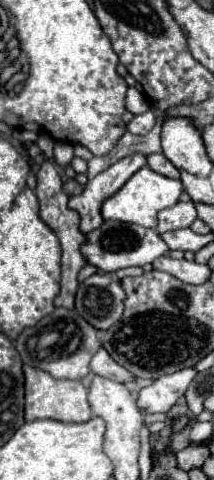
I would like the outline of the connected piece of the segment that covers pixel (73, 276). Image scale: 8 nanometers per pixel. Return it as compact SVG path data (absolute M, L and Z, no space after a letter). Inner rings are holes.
M46 162L46 166L42 166L36 176L38 176L36 196L40 200L40 218L58 236L60 248L62 248L62 288L60 288L60 294L56 296L54 304L72 310L74 308L74 296L76 296L76 290L78 290L78 272L82 270L82 266L86 266L86 258L84 258L84 254L80 250L80 246L86 242L86 234L80 230L78 212L68 208L68 196L62 192L62 180L60 180L56 168L50 162Z

